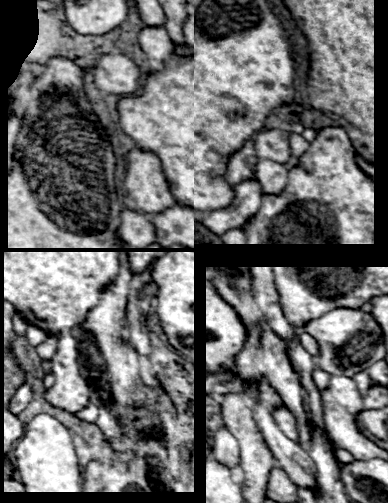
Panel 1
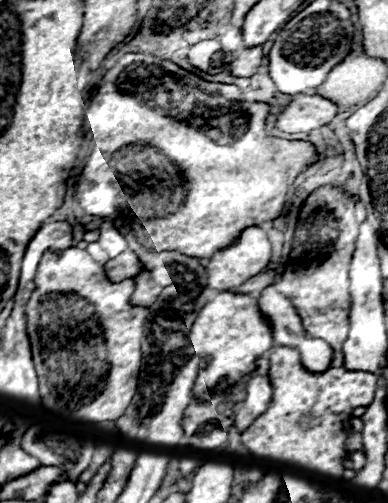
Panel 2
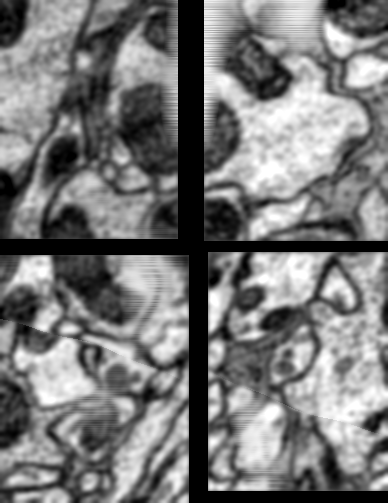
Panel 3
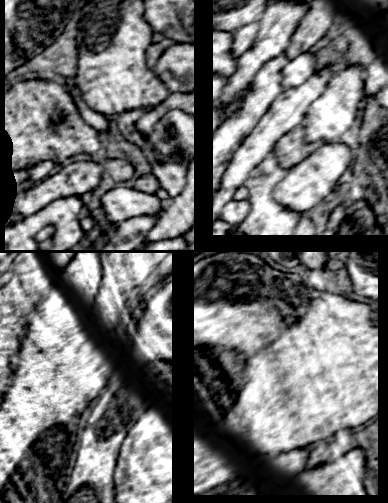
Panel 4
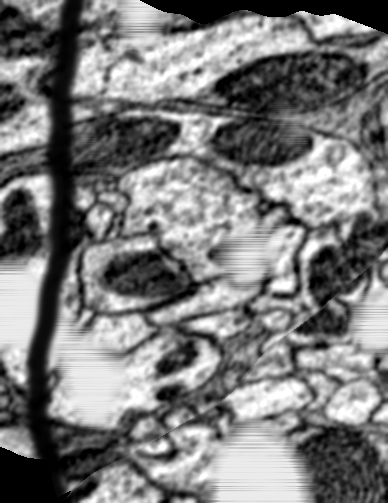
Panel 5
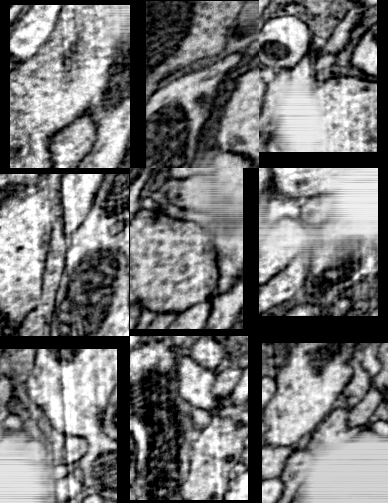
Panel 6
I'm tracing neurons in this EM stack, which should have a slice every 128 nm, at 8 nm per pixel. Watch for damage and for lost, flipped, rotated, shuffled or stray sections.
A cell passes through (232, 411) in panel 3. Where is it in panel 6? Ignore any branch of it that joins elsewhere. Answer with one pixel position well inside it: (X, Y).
(207, 352)

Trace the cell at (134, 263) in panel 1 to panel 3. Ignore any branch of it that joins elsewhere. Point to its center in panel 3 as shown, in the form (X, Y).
(292, 359)

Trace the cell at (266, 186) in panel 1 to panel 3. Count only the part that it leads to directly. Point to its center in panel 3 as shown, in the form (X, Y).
(133, 180)

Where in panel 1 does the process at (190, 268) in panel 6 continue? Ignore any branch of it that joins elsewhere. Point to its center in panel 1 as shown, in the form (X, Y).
(326, 224)

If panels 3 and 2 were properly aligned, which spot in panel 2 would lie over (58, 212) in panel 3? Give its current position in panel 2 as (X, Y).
(59, 313)

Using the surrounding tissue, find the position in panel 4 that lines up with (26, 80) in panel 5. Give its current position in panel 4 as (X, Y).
(89, 269)

